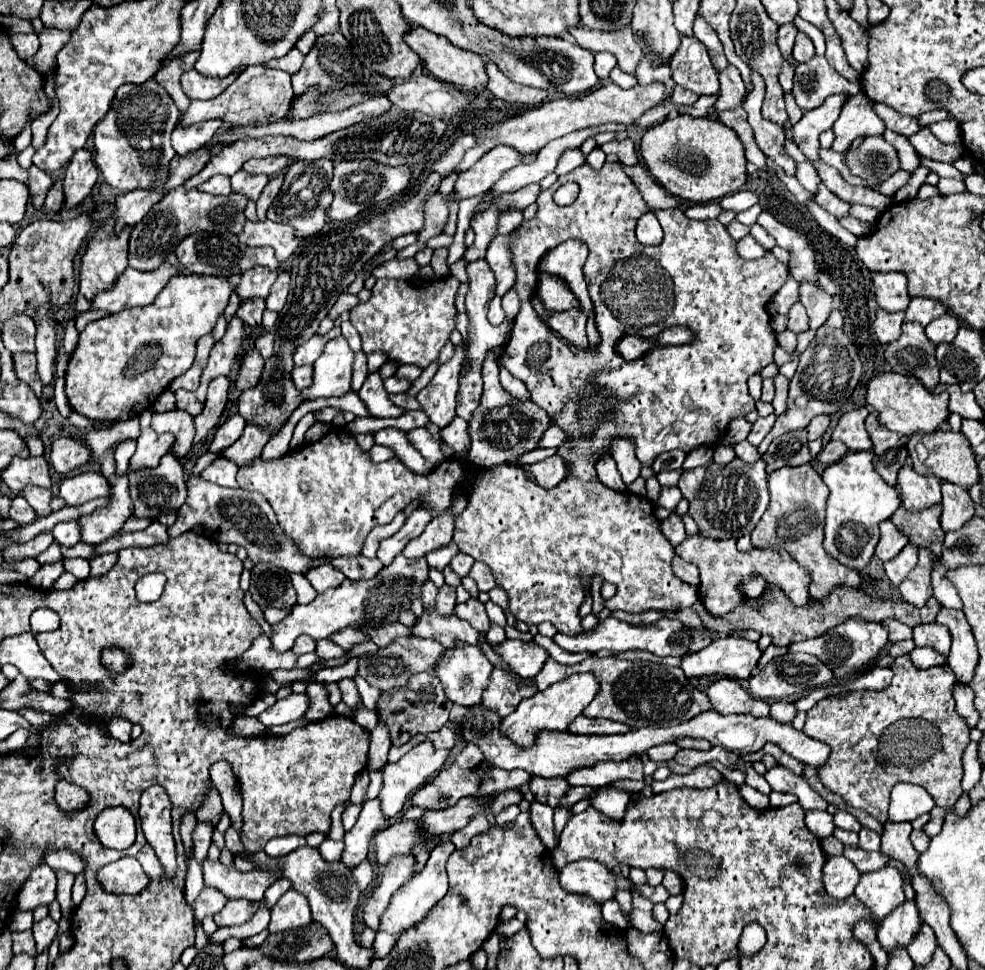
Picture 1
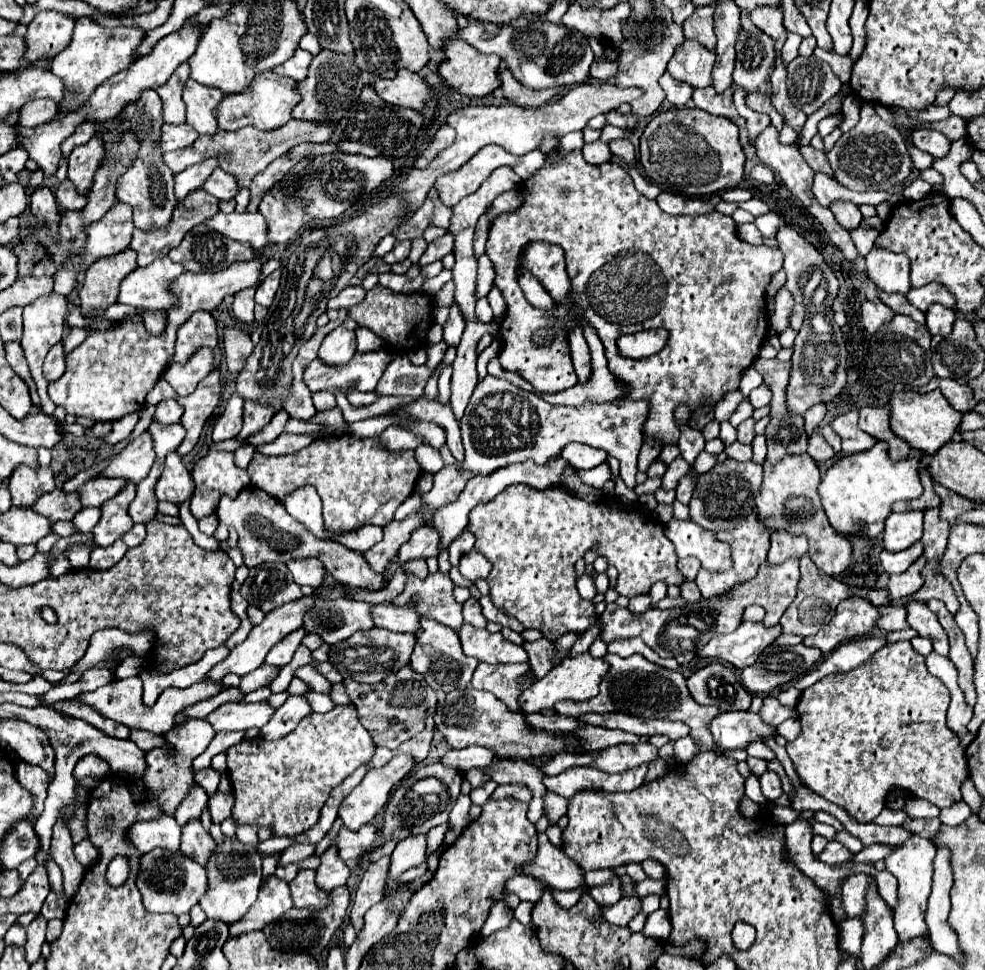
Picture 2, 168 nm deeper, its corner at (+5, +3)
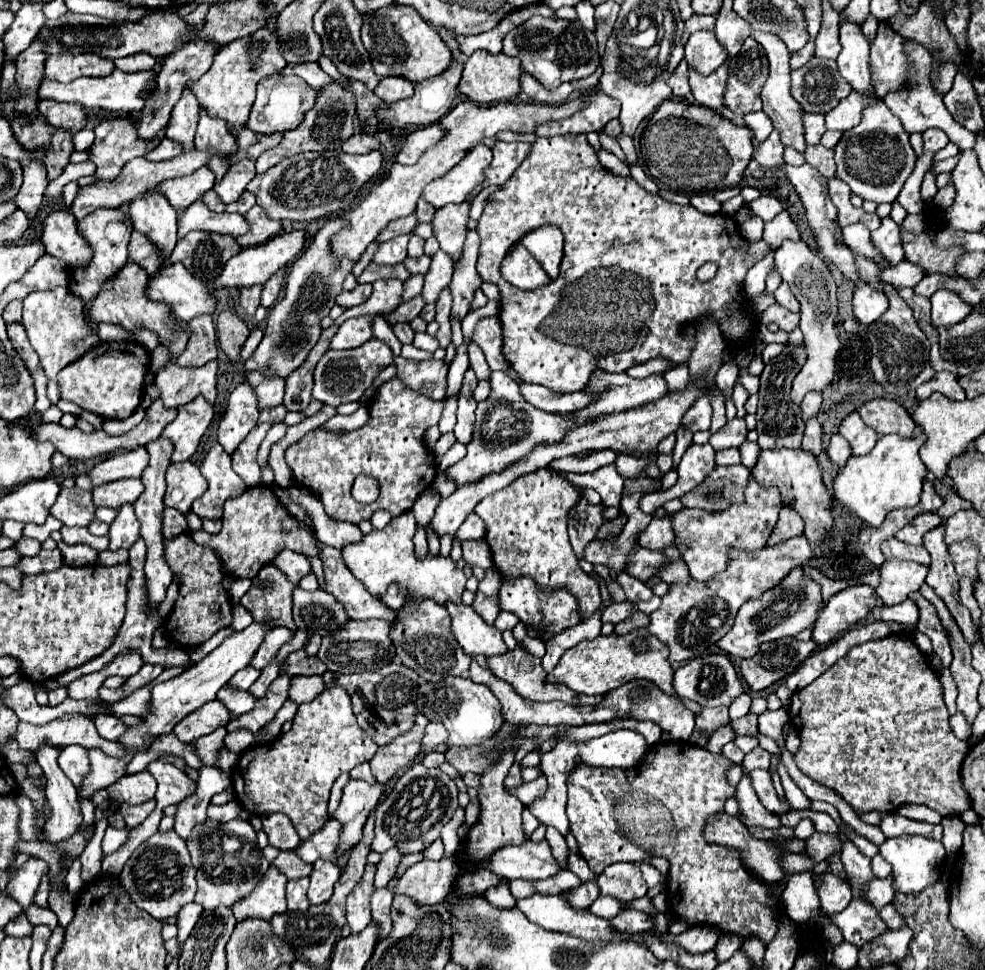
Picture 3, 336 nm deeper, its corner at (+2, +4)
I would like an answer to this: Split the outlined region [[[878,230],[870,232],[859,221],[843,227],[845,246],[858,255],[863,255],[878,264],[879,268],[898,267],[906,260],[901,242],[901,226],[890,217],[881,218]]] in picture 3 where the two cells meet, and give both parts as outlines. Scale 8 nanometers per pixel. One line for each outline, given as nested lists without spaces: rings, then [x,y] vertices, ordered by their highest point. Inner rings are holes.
[[[890,217],[881,218],[878,230],[871,232],[871,241],[879,257],[887,263],[887,267],[898,267],[906,260],[904,247],[901,242],[901,226]]]
[[[859,221],[843,227],[843,240],[845,246],[858,255],[863,255],[878,264],[879,268],[887,267],[887,263],[879,257],[879,253],[875,251],[871,241],[871,232]]]

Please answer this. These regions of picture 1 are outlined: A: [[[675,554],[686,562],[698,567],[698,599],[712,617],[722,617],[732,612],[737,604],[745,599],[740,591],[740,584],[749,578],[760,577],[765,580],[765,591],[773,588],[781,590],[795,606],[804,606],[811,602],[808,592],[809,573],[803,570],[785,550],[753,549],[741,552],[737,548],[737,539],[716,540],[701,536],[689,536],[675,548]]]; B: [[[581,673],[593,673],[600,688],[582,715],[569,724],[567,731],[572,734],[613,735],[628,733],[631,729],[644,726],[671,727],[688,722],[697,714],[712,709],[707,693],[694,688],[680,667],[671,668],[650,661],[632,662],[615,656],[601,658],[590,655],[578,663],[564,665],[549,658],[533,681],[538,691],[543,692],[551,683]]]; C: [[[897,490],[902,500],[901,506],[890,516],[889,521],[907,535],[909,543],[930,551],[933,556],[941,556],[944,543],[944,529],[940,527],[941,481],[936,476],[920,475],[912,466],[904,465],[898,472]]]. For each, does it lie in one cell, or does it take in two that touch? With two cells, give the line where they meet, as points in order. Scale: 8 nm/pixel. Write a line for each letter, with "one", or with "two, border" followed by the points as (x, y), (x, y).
A: one
B: two, border (583, 712), (591, 717), (603, 717), (626, 723), (631, 728)
C: two, border (940, 503), (933, 503), (921, 510), (908, 510), (901, 505)

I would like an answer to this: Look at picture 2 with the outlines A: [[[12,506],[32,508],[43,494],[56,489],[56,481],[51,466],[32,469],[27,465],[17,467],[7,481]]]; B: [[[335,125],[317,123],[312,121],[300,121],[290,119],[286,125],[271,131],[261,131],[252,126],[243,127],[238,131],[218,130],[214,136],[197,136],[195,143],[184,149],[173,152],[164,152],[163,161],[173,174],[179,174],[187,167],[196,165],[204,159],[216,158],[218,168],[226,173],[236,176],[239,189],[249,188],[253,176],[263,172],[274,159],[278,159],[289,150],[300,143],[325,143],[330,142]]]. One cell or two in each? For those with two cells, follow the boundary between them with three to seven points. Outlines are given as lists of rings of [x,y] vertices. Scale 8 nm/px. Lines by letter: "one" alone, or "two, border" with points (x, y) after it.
A: one
B: one

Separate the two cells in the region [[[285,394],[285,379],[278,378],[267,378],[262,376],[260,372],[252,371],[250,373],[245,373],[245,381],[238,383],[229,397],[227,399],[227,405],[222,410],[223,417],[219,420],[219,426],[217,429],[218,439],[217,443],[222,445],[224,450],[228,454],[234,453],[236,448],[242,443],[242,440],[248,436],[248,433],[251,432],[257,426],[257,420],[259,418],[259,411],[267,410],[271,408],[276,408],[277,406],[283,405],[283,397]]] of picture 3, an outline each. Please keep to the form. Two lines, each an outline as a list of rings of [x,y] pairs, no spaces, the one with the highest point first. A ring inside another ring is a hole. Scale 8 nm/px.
[[[260,372],[245,373],[245,381],[255,392],[259,411],[283,405],[285,379],[267,378]]]
[[[247,381],[238,383],[233,388],[227,399],[227,405],[222,410],[222,415],[217,429],[217,443],[231,455],[258,424],[257,399]]]

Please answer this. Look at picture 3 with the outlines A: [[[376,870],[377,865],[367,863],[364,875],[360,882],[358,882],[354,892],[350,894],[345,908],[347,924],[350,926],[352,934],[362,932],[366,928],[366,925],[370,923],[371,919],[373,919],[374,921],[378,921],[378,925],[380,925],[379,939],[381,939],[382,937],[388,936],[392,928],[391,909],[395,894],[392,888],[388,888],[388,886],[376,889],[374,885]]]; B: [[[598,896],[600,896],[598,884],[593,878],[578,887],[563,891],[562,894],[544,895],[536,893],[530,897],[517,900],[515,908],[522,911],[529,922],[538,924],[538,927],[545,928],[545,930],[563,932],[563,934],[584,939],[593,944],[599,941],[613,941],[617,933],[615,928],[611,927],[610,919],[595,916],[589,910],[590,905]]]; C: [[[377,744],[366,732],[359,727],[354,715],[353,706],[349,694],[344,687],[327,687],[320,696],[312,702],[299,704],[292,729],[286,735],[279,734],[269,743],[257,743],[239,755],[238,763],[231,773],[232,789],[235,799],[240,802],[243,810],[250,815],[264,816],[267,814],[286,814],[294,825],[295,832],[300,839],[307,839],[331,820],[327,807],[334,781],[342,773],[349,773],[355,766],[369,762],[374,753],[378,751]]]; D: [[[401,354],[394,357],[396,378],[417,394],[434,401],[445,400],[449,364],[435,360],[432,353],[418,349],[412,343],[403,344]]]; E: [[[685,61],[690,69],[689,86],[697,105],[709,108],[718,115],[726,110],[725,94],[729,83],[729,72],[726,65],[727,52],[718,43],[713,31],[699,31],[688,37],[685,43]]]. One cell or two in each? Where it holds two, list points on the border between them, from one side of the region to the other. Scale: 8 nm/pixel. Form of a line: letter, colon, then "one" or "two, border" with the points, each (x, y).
A: two, border (376, 889), (370, 899), (371, 918)
B: two, border (563, 894), (566, 901), (576, 909), (588, 909)
C: one
D: two, border (399, 355), (417, 361), (428, 358), (432, 359)
E: two, border (725, 64), (708, 75), (701, 75), (695, 70), (690, 70)

